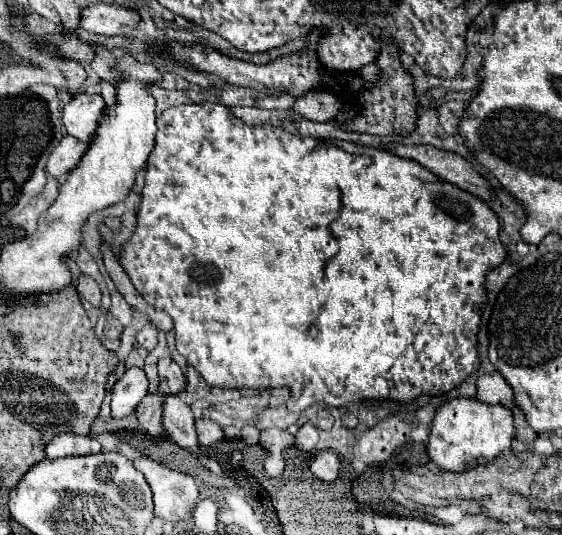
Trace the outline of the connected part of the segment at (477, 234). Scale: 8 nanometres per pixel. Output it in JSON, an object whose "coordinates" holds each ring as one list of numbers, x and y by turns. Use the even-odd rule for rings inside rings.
{"coordinates":[[214,101,166,109,156,123,156,145,146,163,146,183,136,213,136,229,120,247,118,261,138,293,172,317,178,353,208,385,224,389,274,389,286,385,292,389,290,401,298,401,298,411,304,411,322,401,342,407,362,399,382,397,406,403,420,393,440,395,458,387,478,369,476,333,480,305,486,301,484,275,504,259,504,247,498,239,498,217,488,209,486,201,442,181,416,161,400,159,384,149,360,147,348,141,332,143,314,137,296,137,270,123,246,125,226,105]]}

